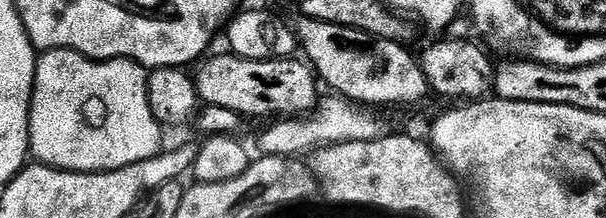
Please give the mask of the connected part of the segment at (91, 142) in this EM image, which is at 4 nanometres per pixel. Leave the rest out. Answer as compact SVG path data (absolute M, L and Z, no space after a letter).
M53 48L44 51L35 62L35 85L31 95L31 117L29 118L29 138L31 139L30 155L46 168L60 168L62 172L112 172L121 170L133 162L145 162L164 151L163 132L160 122L153 118L153 110L147 98L148 69L136 60L90 60L80 52L68 48Z

